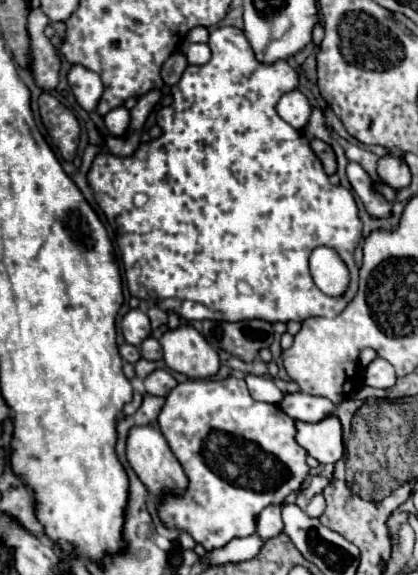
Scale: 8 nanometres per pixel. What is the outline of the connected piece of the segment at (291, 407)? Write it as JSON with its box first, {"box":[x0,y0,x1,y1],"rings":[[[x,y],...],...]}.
{"box":[280,392,336,422],"rings":[[[304,392],[298,394],[286,394],[286,398],[280,402],[280,408],[294,420],[300,422],[322,422],[324,418],[330,418],[336,410],[336,406],[320,396],[310,396]]]}

